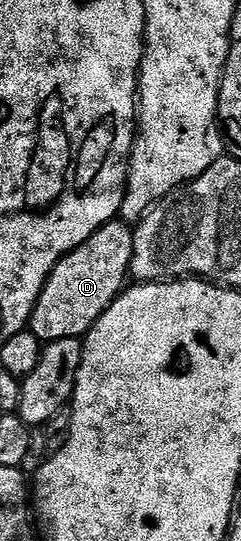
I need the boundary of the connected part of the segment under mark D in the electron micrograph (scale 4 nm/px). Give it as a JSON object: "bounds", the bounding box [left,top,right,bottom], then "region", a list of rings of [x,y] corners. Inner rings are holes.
{"bounds":[29,218,134,342],"region":[[[116,218],[101,226],[88,240],[81,242],[81,246],[62,256],[37,298],[29,331],[44,342],[86,337],[101,314],[105,314],[107,307],[124,291],[131,271],[134,241],[132,225]]]}

